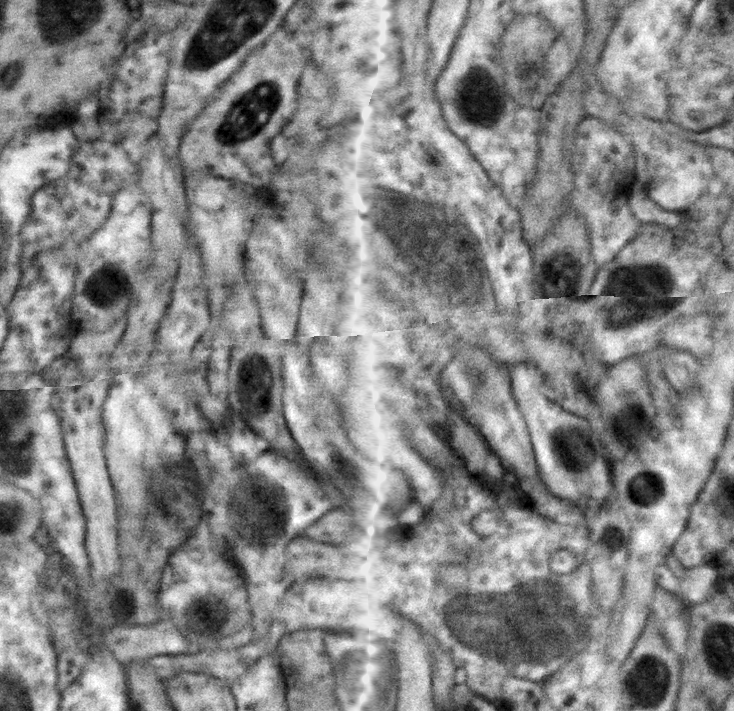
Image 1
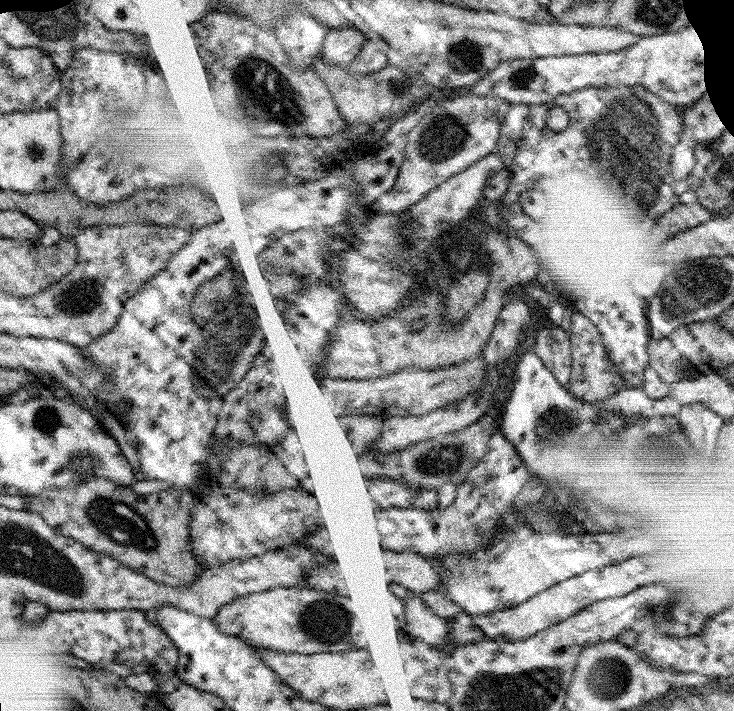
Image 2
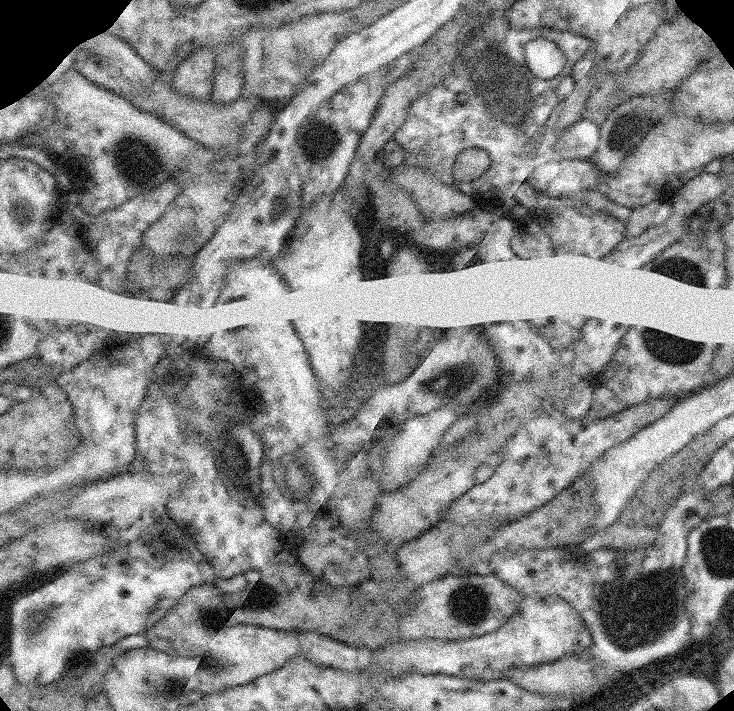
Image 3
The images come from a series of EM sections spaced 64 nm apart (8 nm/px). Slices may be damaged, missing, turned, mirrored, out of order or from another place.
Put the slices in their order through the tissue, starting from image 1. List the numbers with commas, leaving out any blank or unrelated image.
1, 2, 3

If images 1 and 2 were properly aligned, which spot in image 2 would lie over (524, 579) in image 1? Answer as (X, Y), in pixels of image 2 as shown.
(582, 156)

